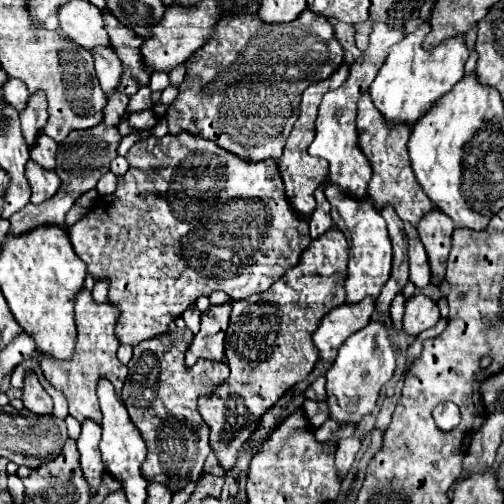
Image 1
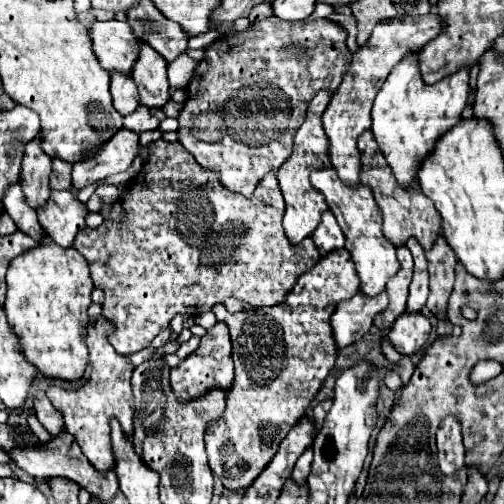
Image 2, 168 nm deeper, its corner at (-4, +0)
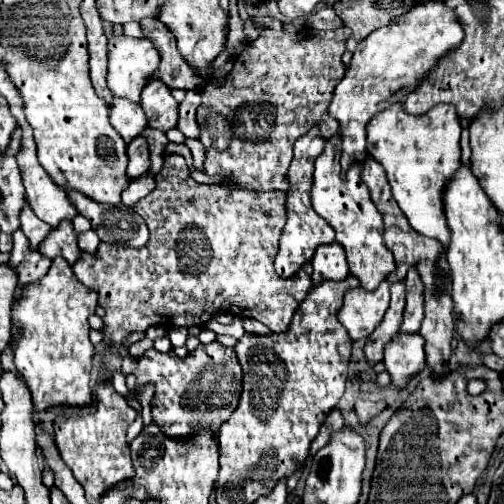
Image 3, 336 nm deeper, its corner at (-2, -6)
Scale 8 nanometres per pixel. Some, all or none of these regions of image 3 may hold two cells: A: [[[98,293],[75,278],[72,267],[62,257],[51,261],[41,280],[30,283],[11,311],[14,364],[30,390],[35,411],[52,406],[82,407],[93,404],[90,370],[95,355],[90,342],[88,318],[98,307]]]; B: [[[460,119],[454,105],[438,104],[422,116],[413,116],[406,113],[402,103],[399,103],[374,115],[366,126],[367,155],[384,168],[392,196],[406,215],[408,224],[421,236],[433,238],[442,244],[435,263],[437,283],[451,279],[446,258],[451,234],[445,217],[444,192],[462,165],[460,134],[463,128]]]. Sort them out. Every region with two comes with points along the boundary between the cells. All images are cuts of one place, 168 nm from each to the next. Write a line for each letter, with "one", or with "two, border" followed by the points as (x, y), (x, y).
A: one
B: one

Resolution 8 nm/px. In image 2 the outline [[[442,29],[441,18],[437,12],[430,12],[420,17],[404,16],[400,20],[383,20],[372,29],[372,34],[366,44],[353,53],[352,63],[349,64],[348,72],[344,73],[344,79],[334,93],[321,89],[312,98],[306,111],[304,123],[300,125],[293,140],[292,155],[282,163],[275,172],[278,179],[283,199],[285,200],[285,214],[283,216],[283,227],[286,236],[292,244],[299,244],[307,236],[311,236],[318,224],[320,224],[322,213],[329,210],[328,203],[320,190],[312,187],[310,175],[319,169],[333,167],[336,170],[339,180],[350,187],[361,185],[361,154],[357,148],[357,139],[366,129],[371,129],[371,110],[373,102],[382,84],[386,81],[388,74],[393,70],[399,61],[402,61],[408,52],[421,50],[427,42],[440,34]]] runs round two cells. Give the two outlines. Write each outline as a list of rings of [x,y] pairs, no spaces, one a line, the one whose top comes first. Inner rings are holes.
[[[437,12],[420,17],[404,16],[400,20],[383,20],[372,29],[366,44],[353,53],[352,63],[344,79],[331,98],[321,117],[323,130],[327,136],[327,156],[339,180],[350,187],[361,185],[361,154],[357,148],[357,139],[366,129],[371,129],[371,110],[373,102],[388,74],[408,52],[421,50],[427,42],[440,34],[441,18]]]
[[[325,89],[319,90],[312,98],[306,111],[304,123],[300,125],[296,135],[294,135],[292,155],[275,172],[285,200],[283,227],[292,244],[299,244],[304,238],[311,236],[320,224],[322,213],[329,210],[324,195],[320,193],[320,190],[312,187],[310,175],[319,169],[332,167],[327,156],[328,140],[323,130],[323,123],[321,123],[322,113],[327,108],[330,98],[331,92]]]

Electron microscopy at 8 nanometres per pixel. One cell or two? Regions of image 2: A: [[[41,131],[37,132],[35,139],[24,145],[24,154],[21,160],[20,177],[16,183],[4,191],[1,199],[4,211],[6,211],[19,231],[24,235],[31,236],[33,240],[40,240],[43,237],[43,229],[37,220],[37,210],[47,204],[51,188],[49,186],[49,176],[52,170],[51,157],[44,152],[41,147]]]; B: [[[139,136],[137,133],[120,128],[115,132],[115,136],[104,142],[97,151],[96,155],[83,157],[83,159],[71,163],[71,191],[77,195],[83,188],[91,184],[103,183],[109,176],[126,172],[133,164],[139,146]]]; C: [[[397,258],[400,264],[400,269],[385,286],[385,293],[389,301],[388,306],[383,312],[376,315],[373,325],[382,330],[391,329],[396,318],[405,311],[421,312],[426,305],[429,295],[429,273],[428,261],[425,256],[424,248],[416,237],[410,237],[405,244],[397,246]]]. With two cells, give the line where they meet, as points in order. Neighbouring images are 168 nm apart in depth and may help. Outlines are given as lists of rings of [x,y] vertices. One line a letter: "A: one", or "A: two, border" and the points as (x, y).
A: two, border (20, 178), (20, 188), (23, 191), (25, 201), (36, 210)
B: one
C: two, border (406, 243), (405, 245), (411, 254), (413, 262), (412, 276), (405, 305), (406, 310)

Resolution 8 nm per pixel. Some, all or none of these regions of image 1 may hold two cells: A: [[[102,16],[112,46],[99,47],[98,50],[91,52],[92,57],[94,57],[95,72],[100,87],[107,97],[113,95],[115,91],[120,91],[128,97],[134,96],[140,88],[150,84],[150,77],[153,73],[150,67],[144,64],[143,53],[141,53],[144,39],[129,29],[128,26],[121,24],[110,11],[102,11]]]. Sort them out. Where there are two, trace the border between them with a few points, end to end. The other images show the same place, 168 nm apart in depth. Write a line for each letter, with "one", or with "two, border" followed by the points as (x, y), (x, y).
A: two, border (111, 46), (122, 67), (119, 90)

